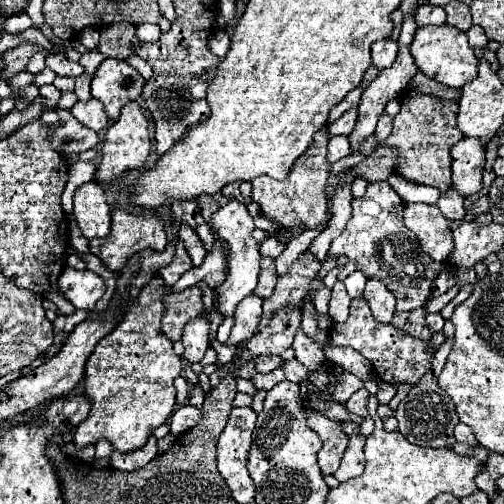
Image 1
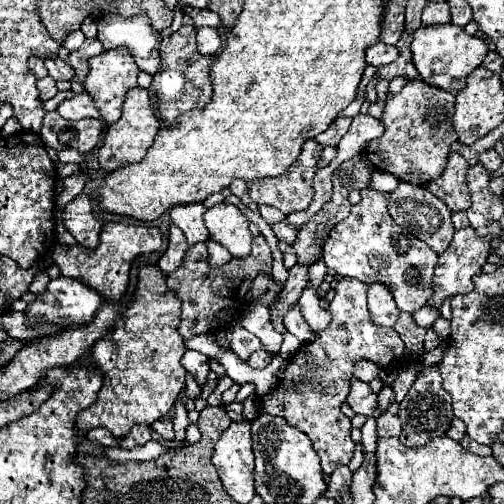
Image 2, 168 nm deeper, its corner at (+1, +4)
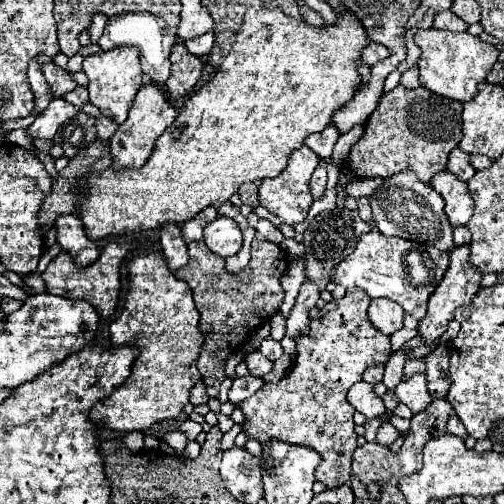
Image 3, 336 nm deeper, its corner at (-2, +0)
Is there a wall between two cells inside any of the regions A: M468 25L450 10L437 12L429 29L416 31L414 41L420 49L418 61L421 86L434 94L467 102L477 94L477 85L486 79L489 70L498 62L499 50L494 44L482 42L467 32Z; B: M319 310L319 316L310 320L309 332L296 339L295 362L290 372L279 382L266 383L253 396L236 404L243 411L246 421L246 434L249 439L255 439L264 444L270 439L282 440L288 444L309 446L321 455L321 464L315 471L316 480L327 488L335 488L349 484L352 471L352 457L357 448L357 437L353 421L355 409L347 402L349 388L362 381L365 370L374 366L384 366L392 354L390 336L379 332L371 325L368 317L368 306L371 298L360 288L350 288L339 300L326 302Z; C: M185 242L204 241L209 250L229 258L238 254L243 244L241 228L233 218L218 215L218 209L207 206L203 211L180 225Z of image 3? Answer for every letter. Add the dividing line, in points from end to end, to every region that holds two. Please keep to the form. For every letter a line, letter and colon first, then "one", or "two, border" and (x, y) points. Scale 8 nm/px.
A: two, border (432, 27), (455, 32), (466, 31)
B: one
C: two, border (218, 215), (203, 229), (204, 240)

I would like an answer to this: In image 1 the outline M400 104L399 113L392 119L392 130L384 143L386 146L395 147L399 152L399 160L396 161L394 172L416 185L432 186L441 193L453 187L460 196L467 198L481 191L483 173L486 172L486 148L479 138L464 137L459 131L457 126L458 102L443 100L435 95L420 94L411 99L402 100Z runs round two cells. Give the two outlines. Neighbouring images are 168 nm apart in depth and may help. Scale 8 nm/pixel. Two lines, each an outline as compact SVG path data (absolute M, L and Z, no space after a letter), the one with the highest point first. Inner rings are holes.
M420 94L411 99L402 100L400 104L399 113L392 119L392 130L384 143L386 146L395 147L399 152L399 160L396 161L394 172L416 185L432 186L441 193L447 192L452 187L450 150L456 142L464 138L457 126L458 102L443 100L435 95Z
M464 137L450 150L452 159L452 187L467 198L481 191L485 170L486 148L476 137Z

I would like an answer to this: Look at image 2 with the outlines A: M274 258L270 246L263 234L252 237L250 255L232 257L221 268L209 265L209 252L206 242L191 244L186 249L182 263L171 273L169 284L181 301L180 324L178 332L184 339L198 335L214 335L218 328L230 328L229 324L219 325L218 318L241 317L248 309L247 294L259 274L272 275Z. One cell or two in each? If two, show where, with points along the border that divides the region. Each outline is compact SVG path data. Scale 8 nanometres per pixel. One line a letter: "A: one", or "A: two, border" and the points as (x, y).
A: one

